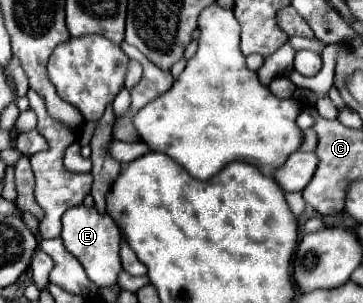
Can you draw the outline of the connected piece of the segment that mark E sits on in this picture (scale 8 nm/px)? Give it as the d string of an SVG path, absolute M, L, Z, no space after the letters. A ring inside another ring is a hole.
M77 205L69 209L63 215L63 233L61 239L67 247L67 251L79 259L83 269L87 271L89 279L97 287L107 287L117 283L117 275L121 271L121 261L119 261L119 237L121 231L113 217L109 213L97 213L95 207L87 205Z

